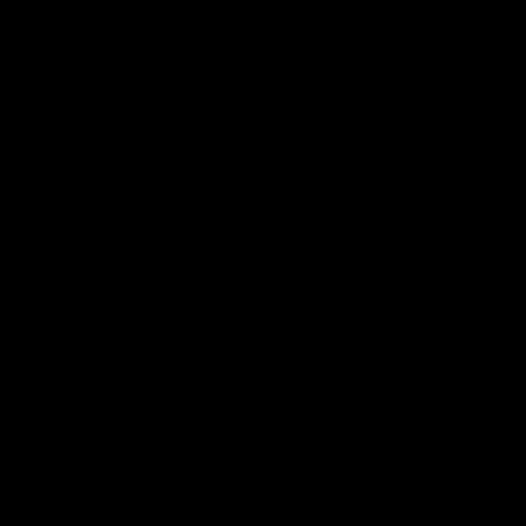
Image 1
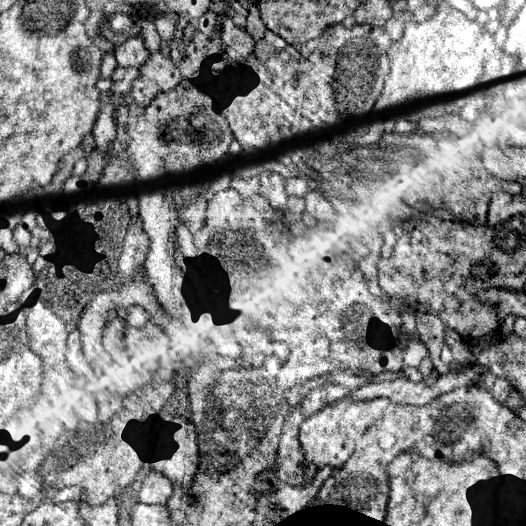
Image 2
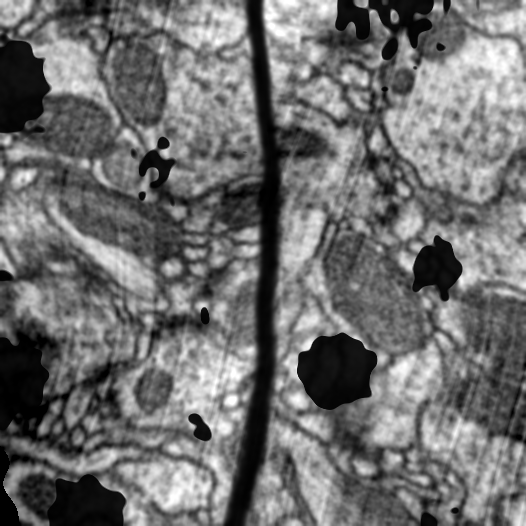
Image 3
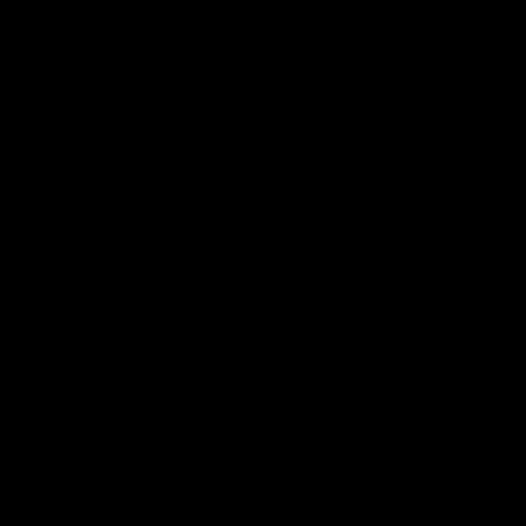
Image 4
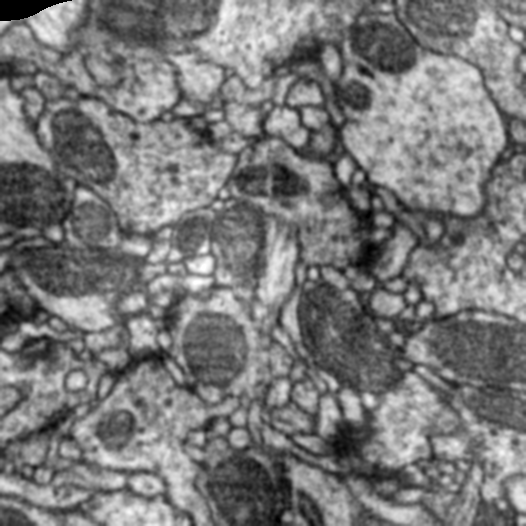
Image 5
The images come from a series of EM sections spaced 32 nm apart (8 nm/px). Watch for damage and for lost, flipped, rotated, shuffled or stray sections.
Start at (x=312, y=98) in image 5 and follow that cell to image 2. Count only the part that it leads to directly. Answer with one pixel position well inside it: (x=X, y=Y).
(x=132, y=54)

